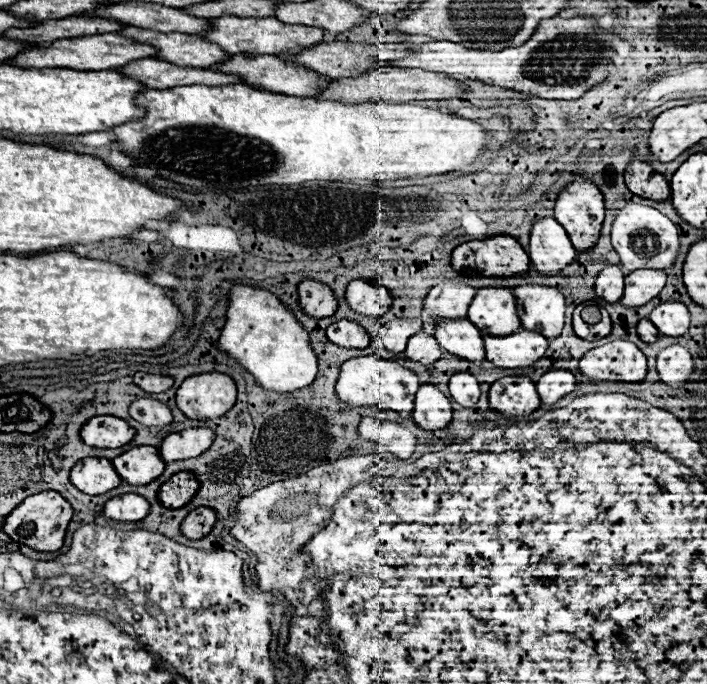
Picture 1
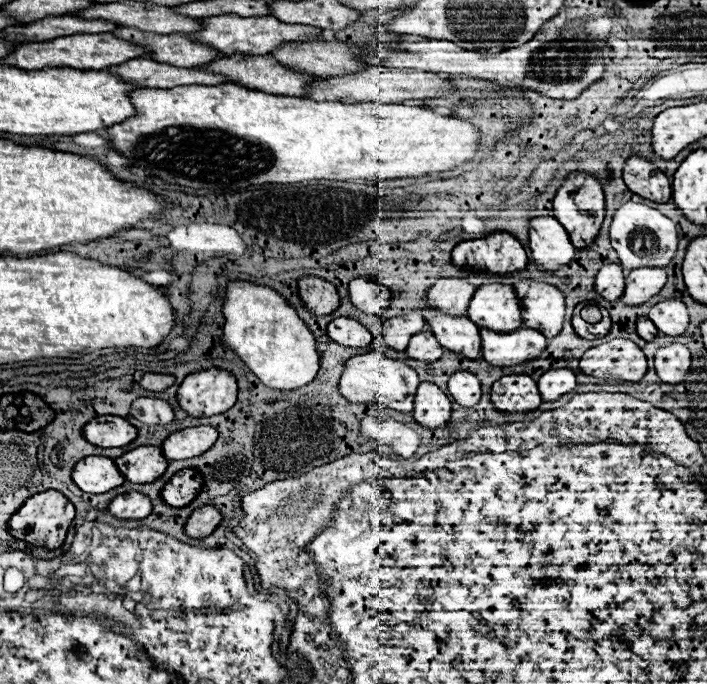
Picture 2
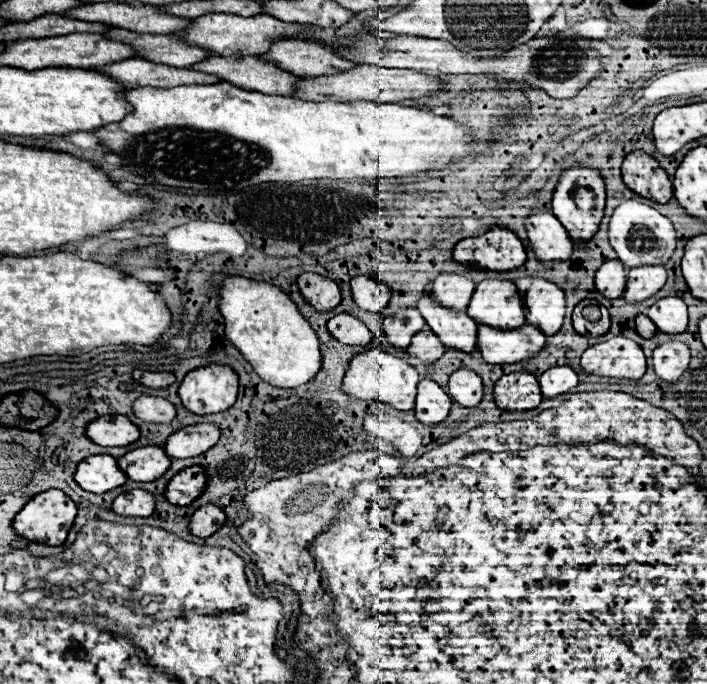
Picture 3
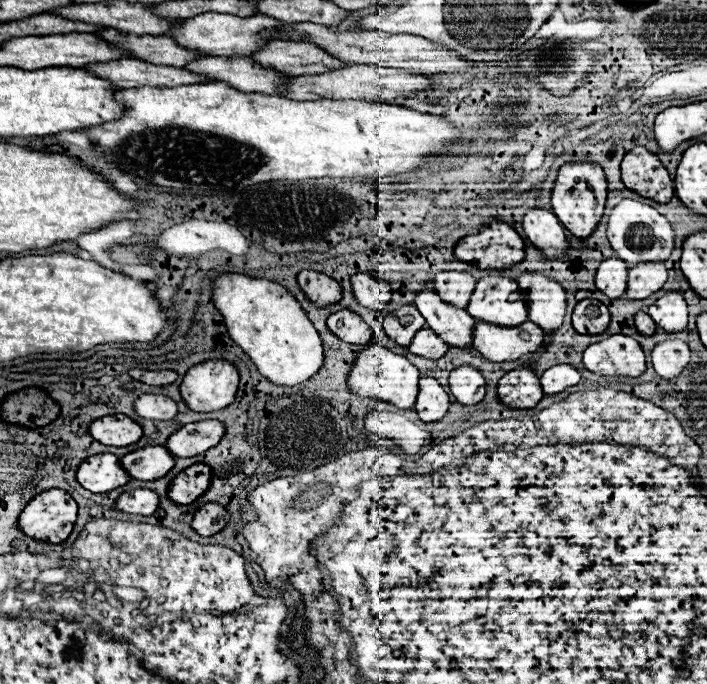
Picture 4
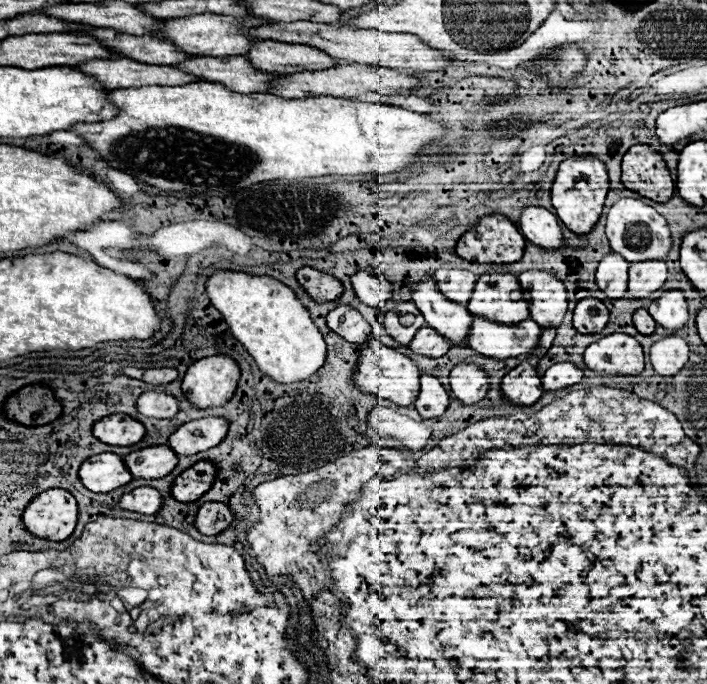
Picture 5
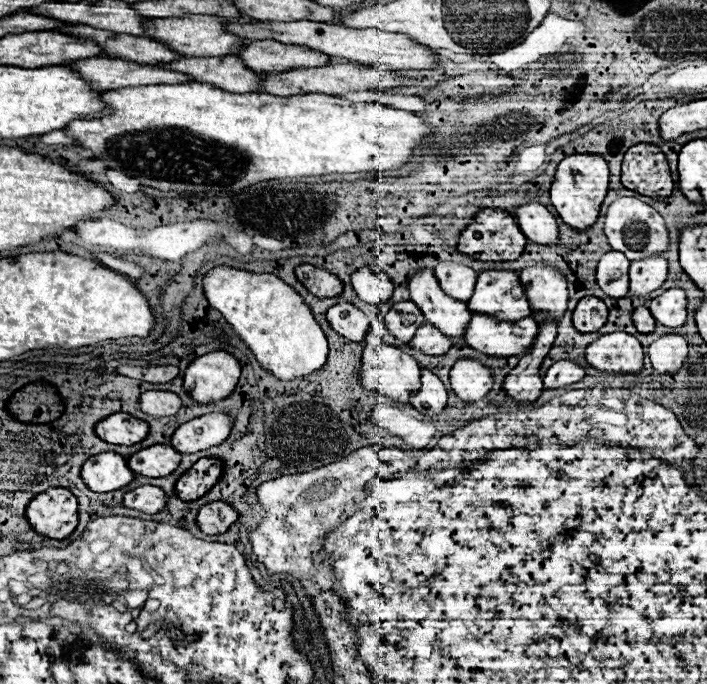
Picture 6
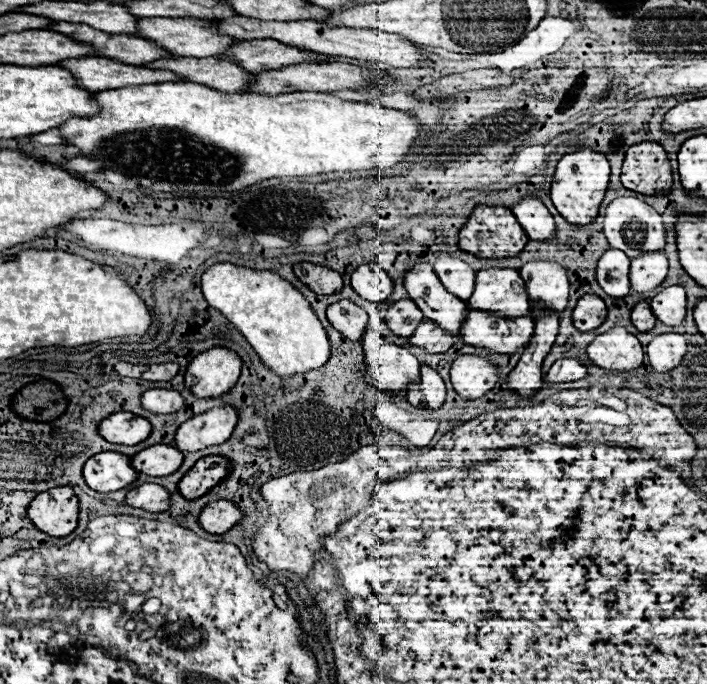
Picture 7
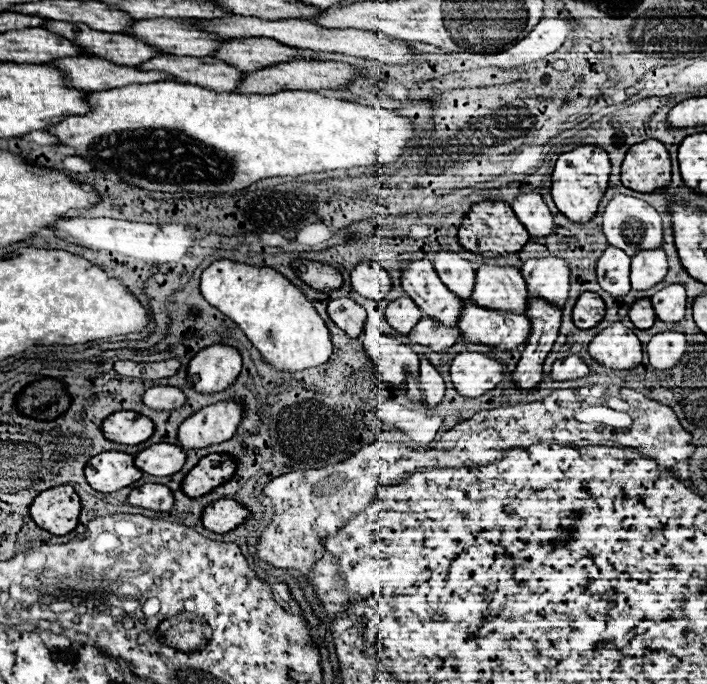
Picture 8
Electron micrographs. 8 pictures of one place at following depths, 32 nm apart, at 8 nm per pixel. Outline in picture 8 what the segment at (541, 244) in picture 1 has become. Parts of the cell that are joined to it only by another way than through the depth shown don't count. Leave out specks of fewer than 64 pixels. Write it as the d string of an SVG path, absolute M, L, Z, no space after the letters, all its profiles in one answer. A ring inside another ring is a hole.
M528 190L518 194L512 202L512 210L518 220L524 222L530 236L548 236L548 232L552 232L552 214L538 192Z

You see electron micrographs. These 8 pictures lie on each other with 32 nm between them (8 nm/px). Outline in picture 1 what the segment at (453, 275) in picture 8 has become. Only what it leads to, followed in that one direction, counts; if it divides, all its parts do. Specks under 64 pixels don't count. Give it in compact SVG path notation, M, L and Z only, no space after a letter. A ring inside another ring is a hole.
M444 280L436 284L424 298L424 308L422 308L424 330L432 332L432 322L426 322L426 316L452 316L452 318L466 316L468 304L472 302L474 294L476 288L464 284L462 280L458 282Z

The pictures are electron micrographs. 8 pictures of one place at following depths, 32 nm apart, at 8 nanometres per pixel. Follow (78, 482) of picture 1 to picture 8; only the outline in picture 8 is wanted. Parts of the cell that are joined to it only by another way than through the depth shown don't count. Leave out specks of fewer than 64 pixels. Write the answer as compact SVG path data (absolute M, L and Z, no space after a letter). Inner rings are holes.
M100 452L84 468L88 484L98 492L116 492L142 478L134 466L134 456L126 452Z

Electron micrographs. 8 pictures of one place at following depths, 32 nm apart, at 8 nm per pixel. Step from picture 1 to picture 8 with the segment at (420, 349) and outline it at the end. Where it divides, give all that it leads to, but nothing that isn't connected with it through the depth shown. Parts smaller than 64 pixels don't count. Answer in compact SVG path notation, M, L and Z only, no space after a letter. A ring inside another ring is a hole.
M426 316L426 318L420 318L420 322L412 328L410 336L414 344L424 344L424 346L430 346L432 352L440 352L458 342L460 328L448 328L442 322Z

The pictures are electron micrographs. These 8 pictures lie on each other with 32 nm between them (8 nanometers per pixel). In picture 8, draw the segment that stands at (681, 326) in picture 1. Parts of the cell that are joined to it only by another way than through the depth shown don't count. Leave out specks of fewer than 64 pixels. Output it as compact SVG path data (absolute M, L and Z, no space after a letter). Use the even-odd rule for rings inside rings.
M670 284L662 290L658 290L652 298L654 312L664 322L680 322L686 310L686 292L682 284Z

